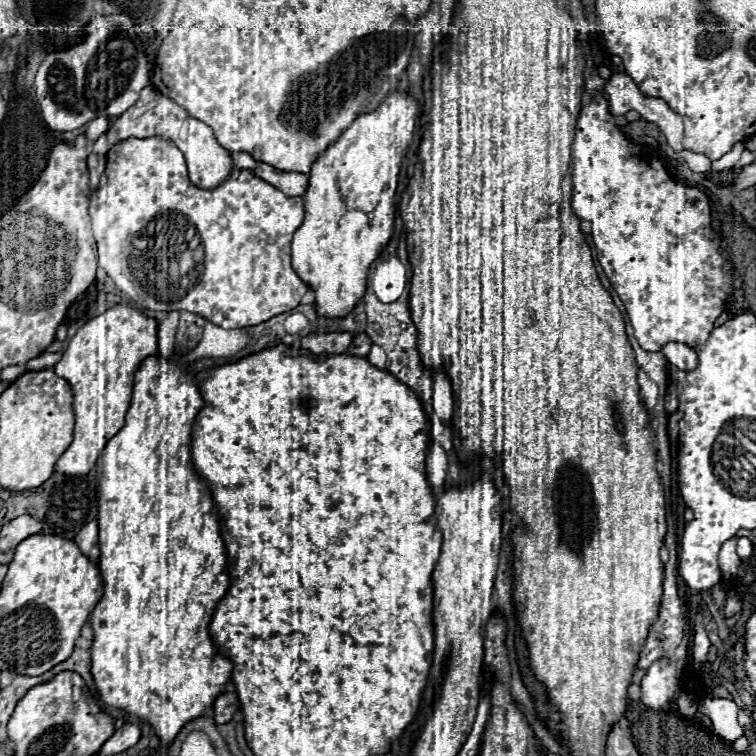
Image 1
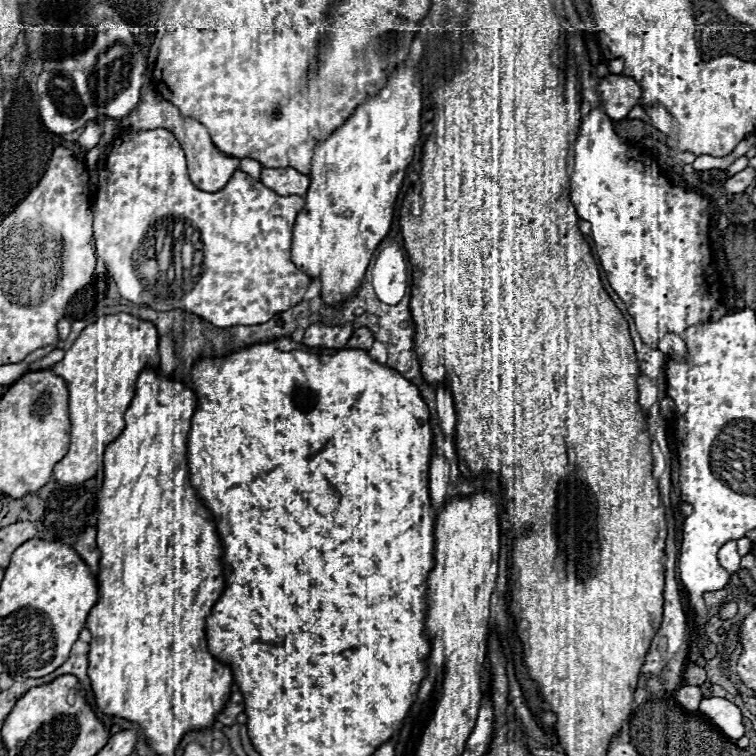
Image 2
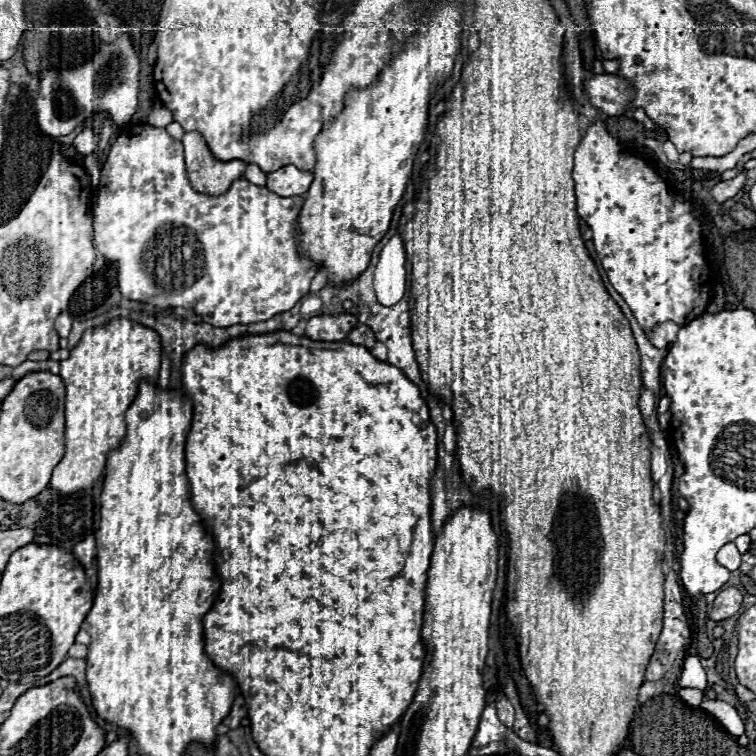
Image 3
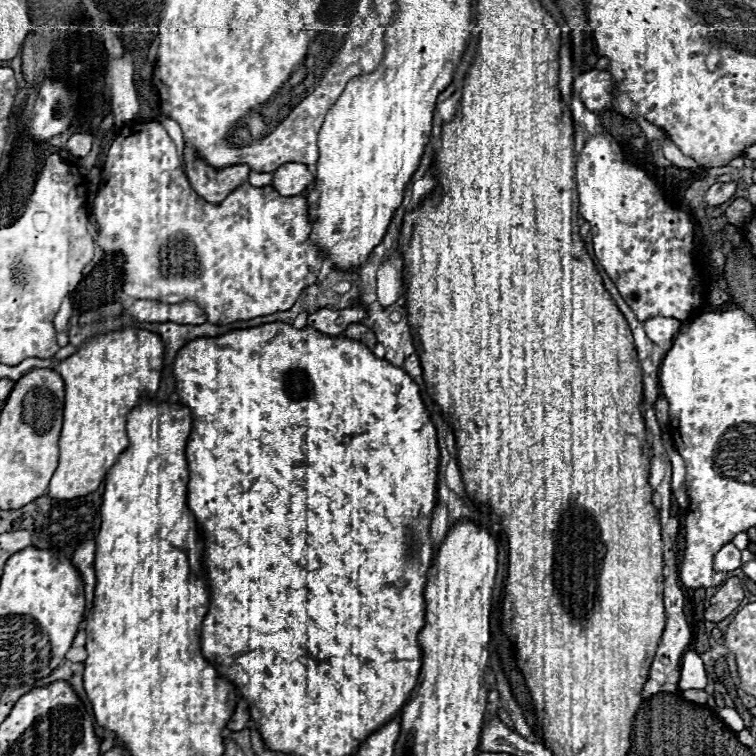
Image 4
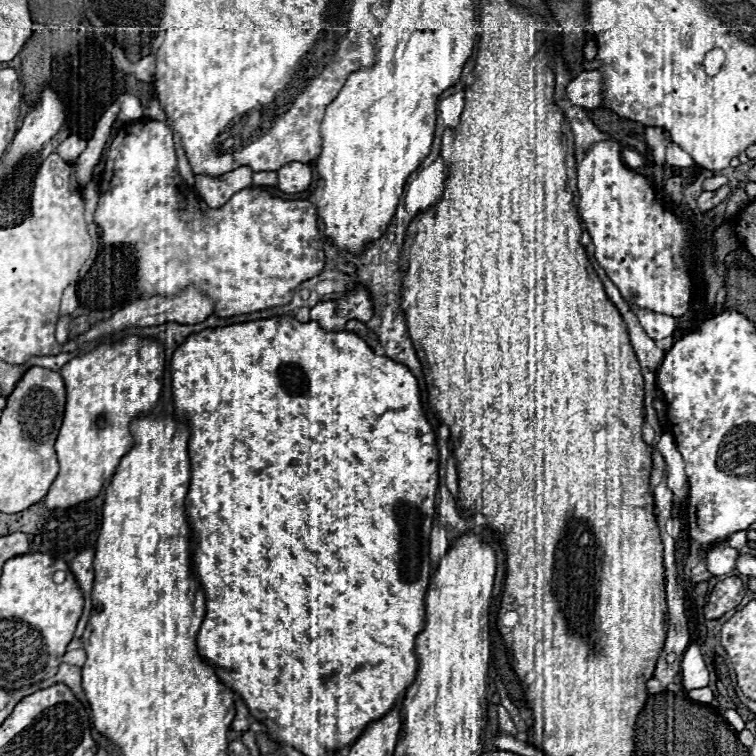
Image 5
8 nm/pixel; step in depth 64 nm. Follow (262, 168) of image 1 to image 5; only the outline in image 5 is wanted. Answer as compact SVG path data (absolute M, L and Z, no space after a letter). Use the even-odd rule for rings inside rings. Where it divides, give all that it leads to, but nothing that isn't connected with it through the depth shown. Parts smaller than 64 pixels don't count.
M290 162L278 170L278 188L282 192L304 192L312 184L312 170L308 164Z

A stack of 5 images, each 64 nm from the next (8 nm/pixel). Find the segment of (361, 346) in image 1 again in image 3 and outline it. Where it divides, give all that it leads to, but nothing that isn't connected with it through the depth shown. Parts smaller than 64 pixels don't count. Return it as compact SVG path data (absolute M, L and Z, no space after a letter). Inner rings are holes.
M358 326L354 328L348 338L346 338L350 344L358 344L358 346L366 346L366 348L372 348L376 344L376 336L374 332L368 328L368 326Z

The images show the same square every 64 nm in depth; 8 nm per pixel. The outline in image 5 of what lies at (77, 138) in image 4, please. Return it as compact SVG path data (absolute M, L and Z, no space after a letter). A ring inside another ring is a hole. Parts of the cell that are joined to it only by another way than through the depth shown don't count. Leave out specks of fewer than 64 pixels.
M72 134L72 136L68 136L68 138L56 148L56 152L58 152L66 162L74 162L74 160L86 150L86 144L88 144L88 142L86 142L84 138Z

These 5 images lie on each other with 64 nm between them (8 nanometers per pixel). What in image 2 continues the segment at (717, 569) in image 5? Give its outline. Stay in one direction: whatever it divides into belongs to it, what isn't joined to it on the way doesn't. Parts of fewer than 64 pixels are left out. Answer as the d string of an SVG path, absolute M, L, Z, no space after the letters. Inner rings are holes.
M734 540L726 542L726 544L720 548L718 560L720 560L720 564L722 564L730 574L734 574L734 572L740 568L740 554L736 552L736 542L734 542Z

